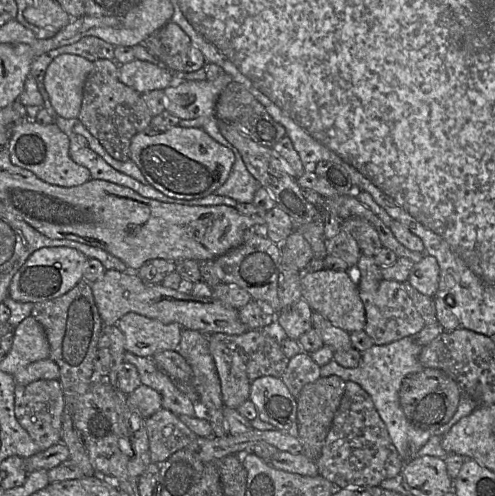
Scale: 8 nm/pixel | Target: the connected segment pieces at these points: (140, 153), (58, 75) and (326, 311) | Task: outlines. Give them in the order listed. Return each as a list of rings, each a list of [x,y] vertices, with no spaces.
[[[152,124],[132,137],[130,159],[148,184],[168,197],[182,200],[215,194],[228,179],[235,162],[233,152],[202,129],[181,126],[156,128]]]
[[[61,54],[49,64],[44,86],[59,116],[66,119],[78,117],[85,81],[92,67],[93,62],[75,54]]]
[[[323,269],[314,273],[302,273],[302,299],[311,309],[322,314],[333,325],[349,332],[362,331],[365,328],[365,308],[359,295],[357,278],[350,271],[333,271]]]

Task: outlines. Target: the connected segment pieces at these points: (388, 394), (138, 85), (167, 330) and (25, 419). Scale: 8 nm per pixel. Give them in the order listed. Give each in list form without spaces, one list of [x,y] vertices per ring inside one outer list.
[[[405,337],[389,344],[373,345],[370,349],[362,352],[361,362],[356,368],[345,368],[333,359],[321,367],[320,371],[320,377],[336,375],[346,382],[355,382],[371,396],[377,412],[386,425],[391,441],[404,462],[425,455],[445,459],[448,453],[441,446],[442,436],[461,418],[468,416],[478,407],[476,401],[461,393],[460,390],[460,400],[454,416],[447,424],[441,426],[431,438],[428,433],[418,430],[410,424],[400,406],[399,391],[405,377],[424,369],[418,360],[421,348],[422,346],[418,345],[413,337]]]
[[[134,59],[119,65],[119,79],[140,94],[164,90],[174,80],[174,74],[164,64]]]
[[[133,312],[123,315],[116,325],[123,333],[125,351],[141,357],[177,350],[184,329],[178,323],[164,324]]]
[[[36,380],[28,385],[15,386],[14,413],[19,424],[32,440],[45,451],[61,440],[64,395],[58,380]]]

